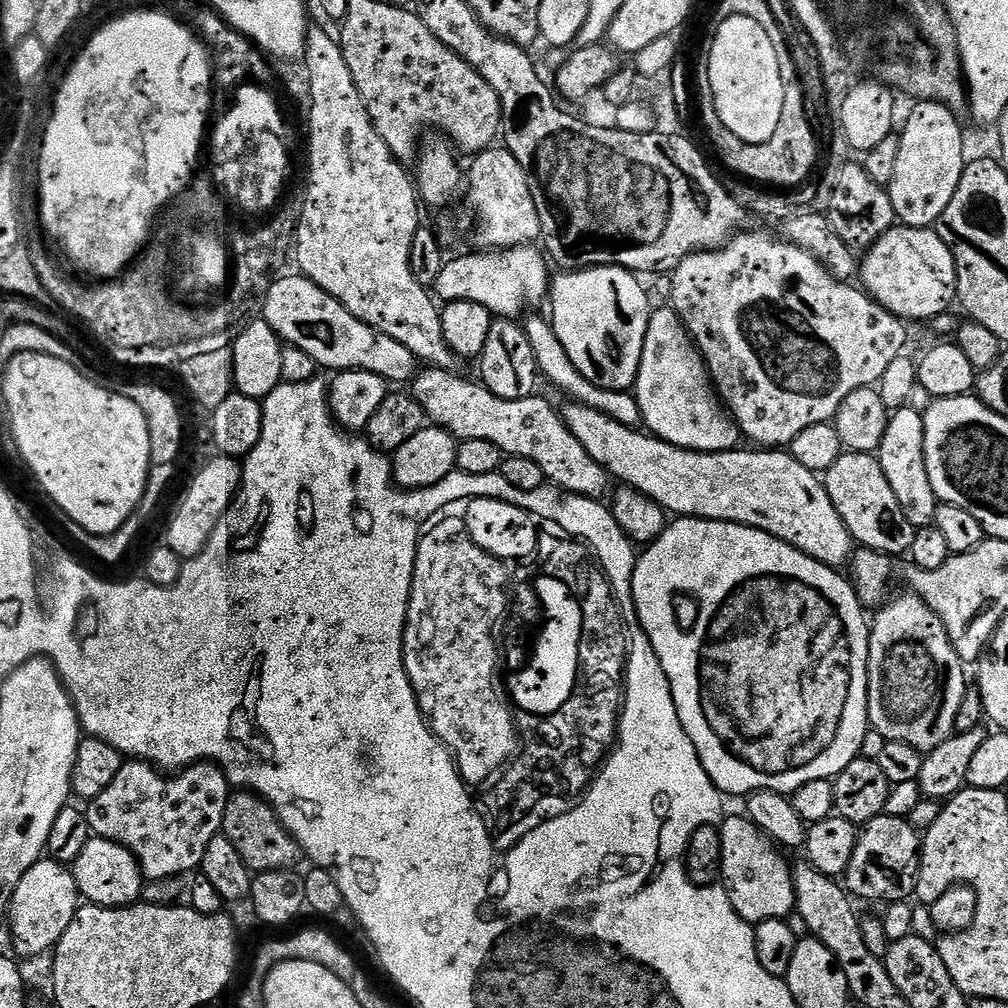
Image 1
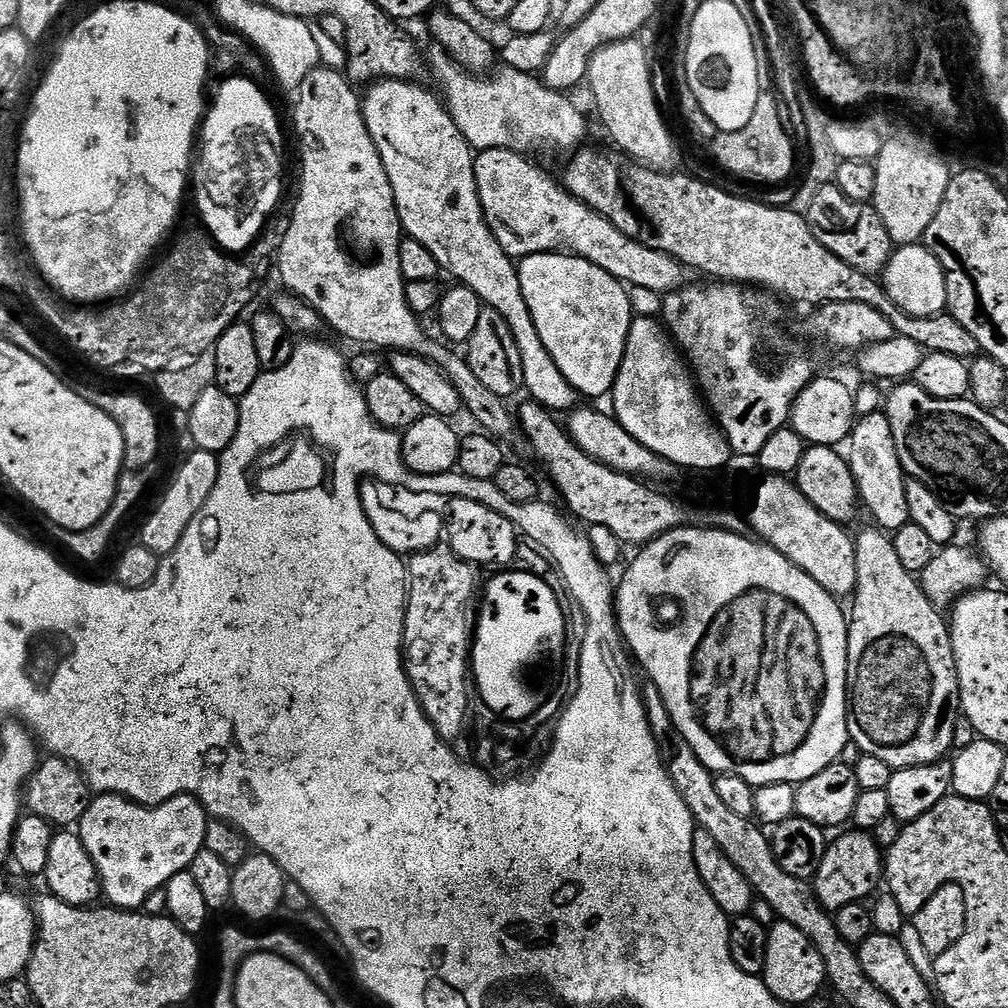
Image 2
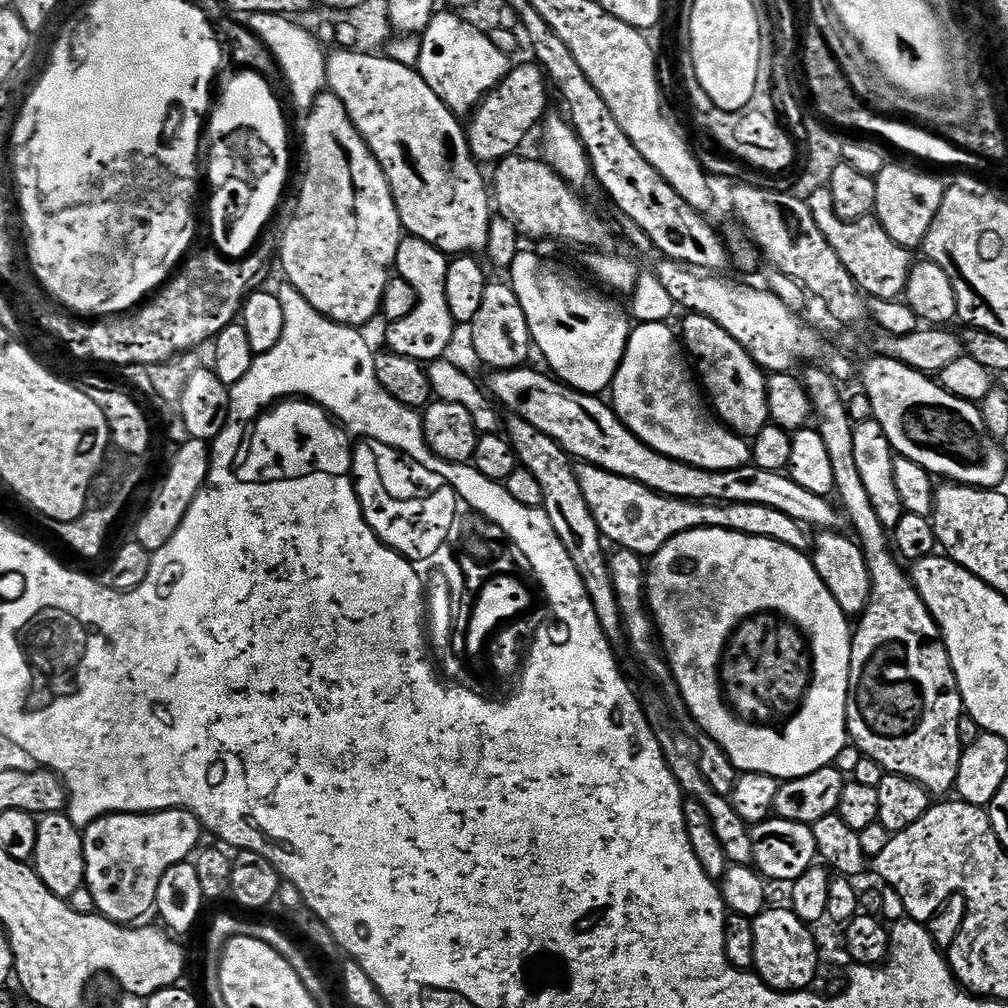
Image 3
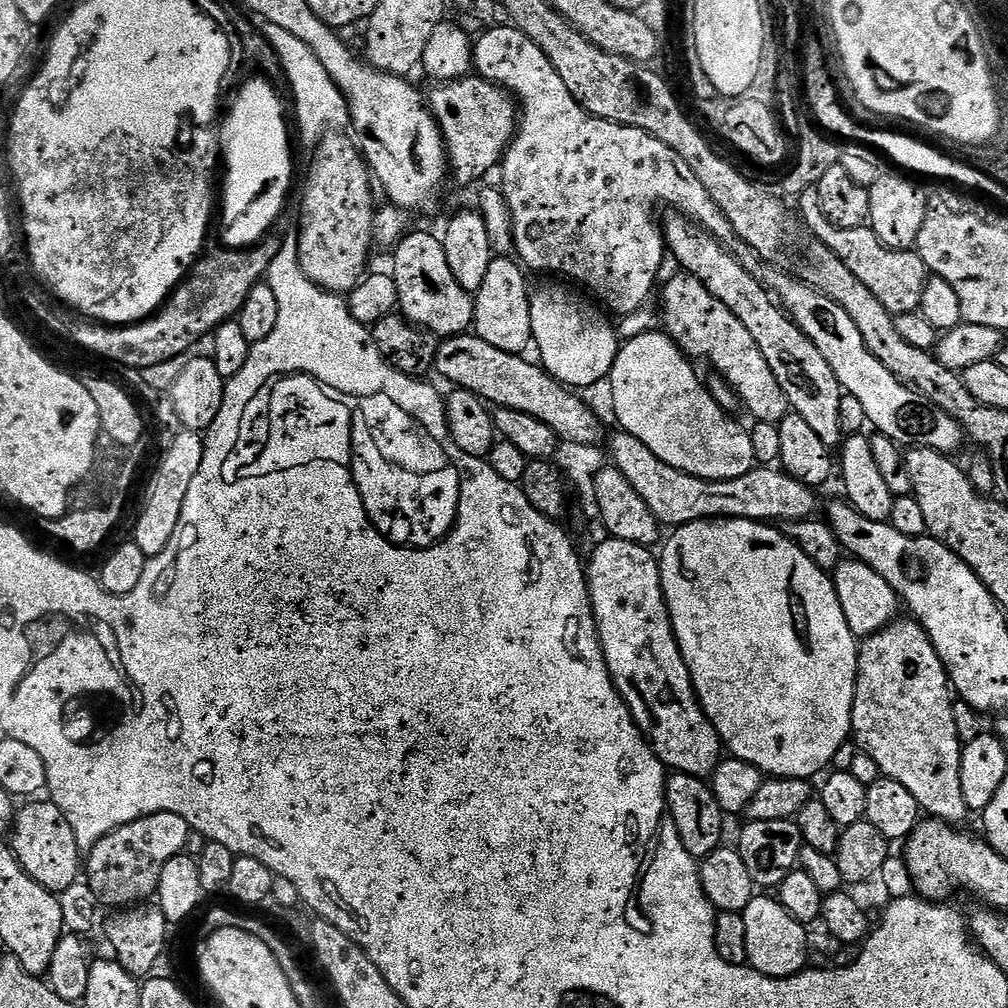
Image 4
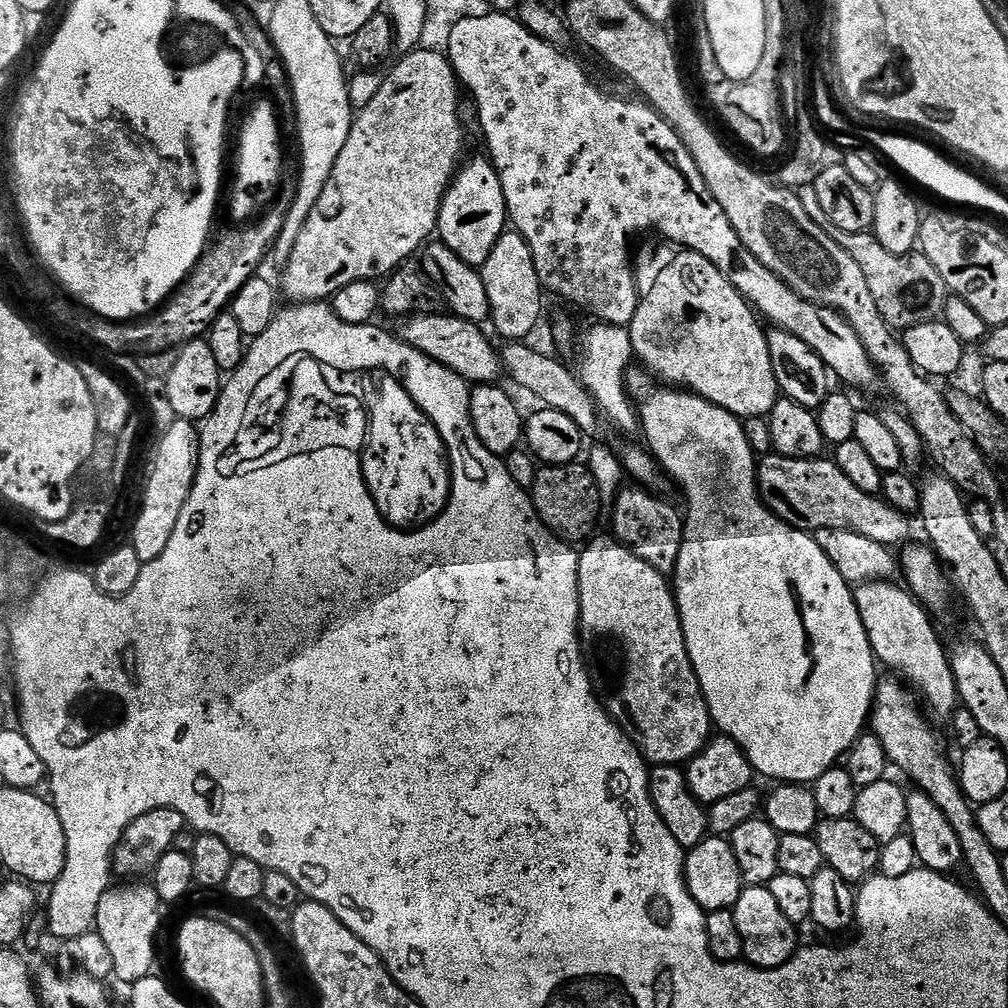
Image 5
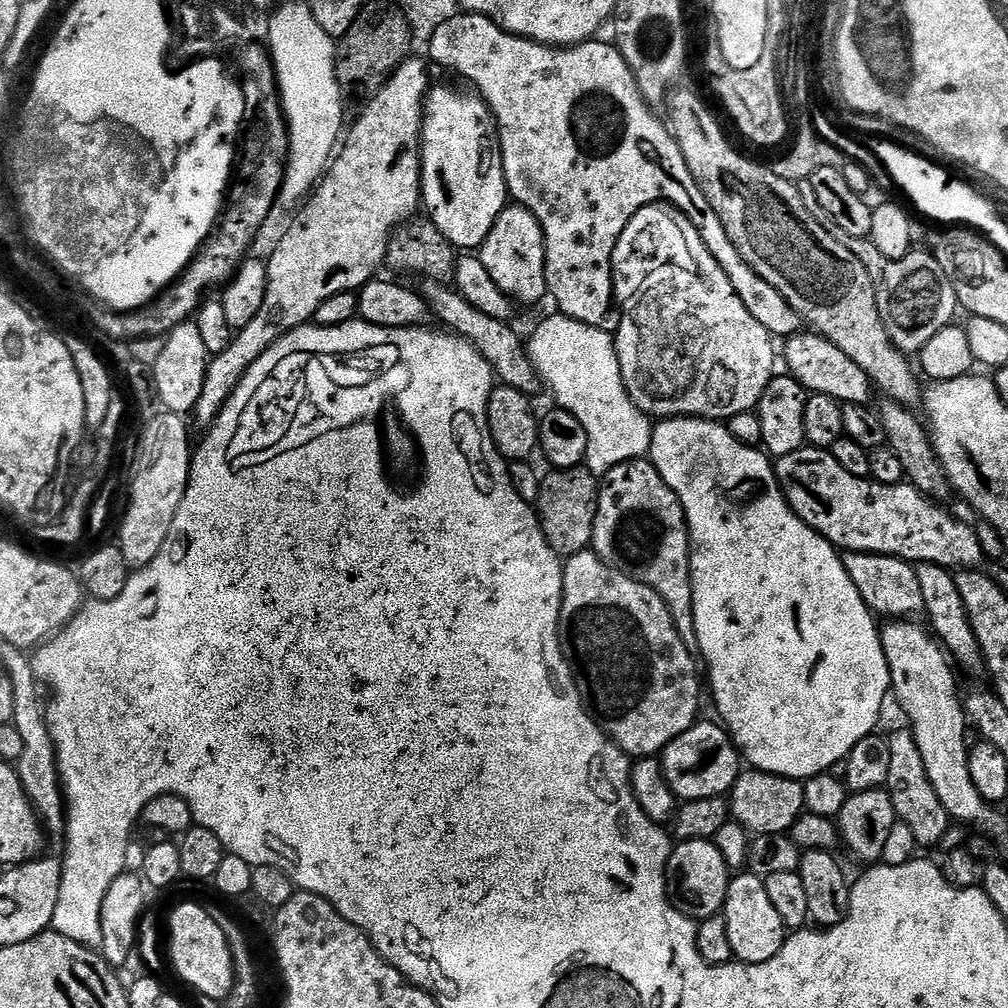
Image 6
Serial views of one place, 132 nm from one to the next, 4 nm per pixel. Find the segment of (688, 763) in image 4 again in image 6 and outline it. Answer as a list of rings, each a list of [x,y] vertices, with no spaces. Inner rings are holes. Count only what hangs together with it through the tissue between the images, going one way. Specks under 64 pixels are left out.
[[[594,551],[586,552],[574,552],[571,553],[563,561],[564,566],[564,589],[562,590],[562,610],[560,611],[560,645],[562,646],[562,654],[566,658],[566,662],[570,666],[572,671],[572,677],[576,683],[576,689],[580,695],[580,700],[584,703],[584,709],[588,711],[589,716],[591,716],[592,721],[598,725],[598,727],[603,730],[608,736],[609,740],[613,740],[614,743],[619,746],[623,752],[626,753],[630,758],[652,758],[657,754],[663,753],[664,747],[669,744],[674,738],[678,738],[680,734],[686,734],[686,730],[690,730],[692,724],[697,723],[698,717],[701,715],[700,712],[700,680],[702,684],[702,676],[696,673],[696,660],[697,657],[690,650],[686,650],[686,646],[682,642],[682,638],[678,634],[678,630],[674,626],[674,618],[670,618],[670,610],[666,610],[666,602],[662,602],[662,598],[658,598],[658,594],[654,594],[654,590],[650,590],[650,586],[646,586],[642,582],[638,582],[634,578],[630,578],[626,574],[622,574],[617,568],[611,568],[606,562],[602,562],[602,558]]]

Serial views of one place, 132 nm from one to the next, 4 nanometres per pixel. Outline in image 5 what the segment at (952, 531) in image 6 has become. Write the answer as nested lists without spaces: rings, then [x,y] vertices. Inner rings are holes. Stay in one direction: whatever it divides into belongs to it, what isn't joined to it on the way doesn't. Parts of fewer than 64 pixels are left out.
[[[775,454],[763,457],[756,470],[756,486],[764,505],[775,509],[776,504],[780,504],[778,515],[781,520],[812,534],[819,528],[848,530],[889,546],[904,546],[913,539],[912,524],[908,521],[911,519],[905,513],[891,508],[879,495],[871,496],[858,490],[858,486],[842,474],[835,459],[824,459],[795,460]]]

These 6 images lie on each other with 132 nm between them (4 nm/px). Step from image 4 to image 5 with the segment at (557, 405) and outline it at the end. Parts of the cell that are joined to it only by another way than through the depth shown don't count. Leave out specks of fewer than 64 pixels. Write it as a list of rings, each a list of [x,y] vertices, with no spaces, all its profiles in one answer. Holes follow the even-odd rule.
[[[451,314],[435,316],[409,316],[398,331],[399,339],[405,344],[414,346],[434,362],[454,370],[461,378],[473,385],[490,384],[499,381],[502,376],[501,355],[492,349],[490,341],[484,337],[485,329],[478,324],[471,324]]]

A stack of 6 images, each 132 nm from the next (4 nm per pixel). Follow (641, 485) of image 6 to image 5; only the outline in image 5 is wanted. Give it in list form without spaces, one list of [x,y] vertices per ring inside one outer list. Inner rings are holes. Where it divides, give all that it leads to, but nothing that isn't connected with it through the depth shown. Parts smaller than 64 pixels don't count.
[[[640,486],[621,487],[610,511],[611,535],[642,562],[668,578],[675,573],[678,550],[682,550],[684,521],[681,513],[676,513],[666,501],[652,495],[656,494]]]

